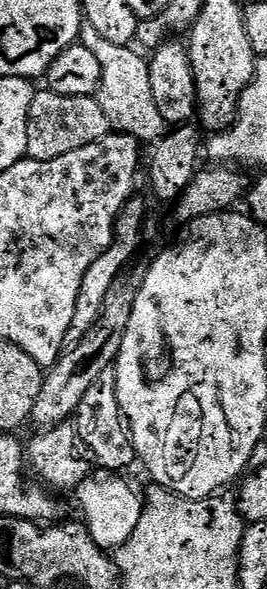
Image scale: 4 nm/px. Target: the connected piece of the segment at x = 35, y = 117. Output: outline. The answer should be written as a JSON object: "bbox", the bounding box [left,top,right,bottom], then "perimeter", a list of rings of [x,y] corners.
{"bbox":[27,89,111,162],"perimeter":[[[40,89],[29,108],[27,156],[34,161],[48,162],[99,141],[111,131],[110,120],[95,96],[62,96]]]}

